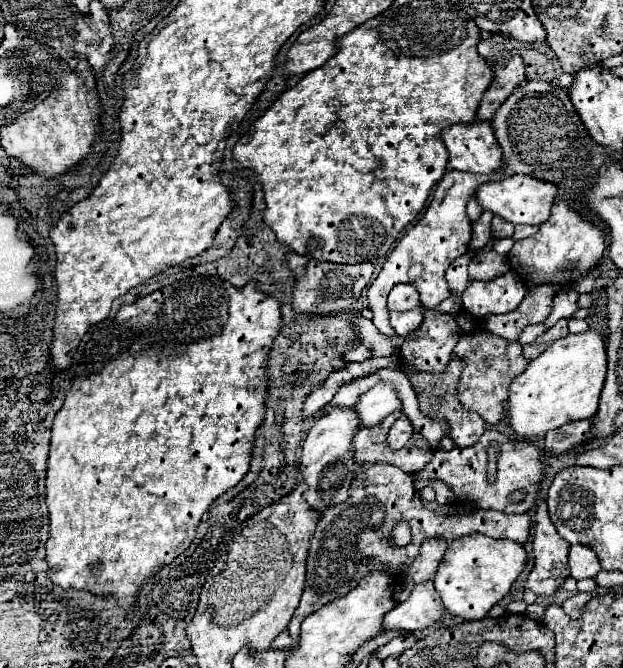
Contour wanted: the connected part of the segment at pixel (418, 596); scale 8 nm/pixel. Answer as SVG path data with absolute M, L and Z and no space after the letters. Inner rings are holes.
M426 580L422 584L414 584L410 598L386 614L384 626L392 630L416 632L432 626L442 616L442 600L434 588L434 582Z

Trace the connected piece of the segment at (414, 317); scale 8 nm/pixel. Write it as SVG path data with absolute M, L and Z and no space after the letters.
M422 308L408 312L390 312L390 324L394 326L398 336L406 336L412 330L418 330L418 326L422 324Z

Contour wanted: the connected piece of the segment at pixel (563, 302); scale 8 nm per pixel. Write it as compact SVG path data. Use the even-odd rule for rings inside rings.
M570 286L570 288L562 288L556 298L554 298L554 308L550 312L550 316L546 318L546 326L550 328L552 324L556 324L560 318L572 318L574 312L578 310L578 292Z

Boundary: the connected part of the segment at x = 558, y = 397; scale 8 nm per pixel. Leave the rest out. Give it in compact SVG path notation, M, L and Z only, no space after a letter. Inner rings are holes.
M588 328L582 334L568 334L550 344L536 360L532 360L520 376L510 384L508 422L518 438L542 436L548 430L568 422L592 418L598 410L598 398L606 378L606 342L604 336Z

